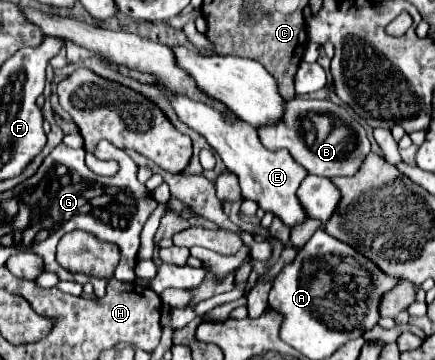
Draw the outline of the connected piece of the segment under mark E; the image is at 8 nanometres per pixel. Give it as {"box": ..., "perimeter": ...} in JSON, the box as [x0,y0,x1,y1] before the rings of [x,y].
{"box":[100,57,308,227],"perimeter":[[[100,57],[100,61],[104,65],[108,65],[110,69],[118,71],[120,75],[124,77],[132,77],[140,83],[146,83],[146,85],[156,85],[164,95],[166,99],[170,101],[170,105],[174,107],[178,119],[182,123],[186,123],[188,127],[192,127],[194,131],[198,131],[208,143],[210,147],[214,147],[214,151],[220,155],[220,159],[224,161],[226,169],[232,171],[236,177],[238,177],[238,183],[240,183],[240,191],[244,195],[244,199],[254,199],[264,211],[272,211],[274,215],[278,215],[288,227],[294,227],[298,223],[302,223],[306,219],[304,215],[304,209],[300,207],[300,201],[296,199],[296,189],[300,187],[300,181],[304,179],[304,175],[308,175],[308,171],[304,171],[304,167],[300,167],[290,155],[288,151],[284,149],[276,149],[276,151],[270,151],[266,149],[258,135],[256,135],[256,129],[248,123],[244,123],[242,119],[234,119],[234,121],[226,121],[224,113],[214,109],[212,105],[204,103],[204,101],[196,101],[196,99],[190,99],[188,95],[184,93],[176,93],[172,91],[166,83],[162,83],[156,75],[152,73],[146,73],[146,71],[140,71],[140,69],[132,69],[132,67],[126,67],[122,63],[116,63],[116,61],[110,61],[106,57]]]}

